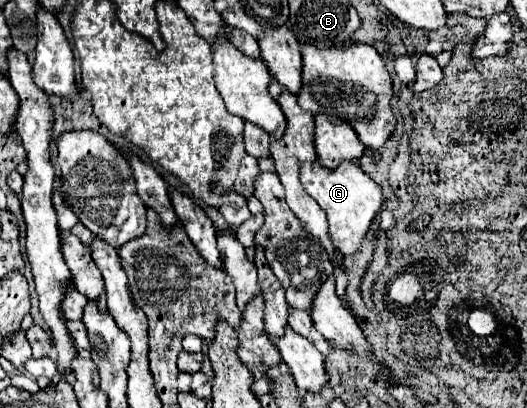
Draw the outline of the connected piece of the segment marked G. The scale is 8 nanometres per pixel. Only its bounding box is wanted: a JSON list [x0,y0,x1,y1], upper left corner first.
[299,162,383,254]

